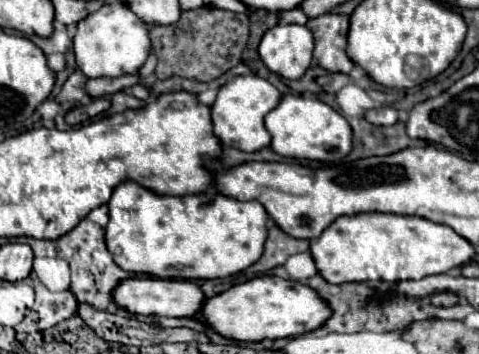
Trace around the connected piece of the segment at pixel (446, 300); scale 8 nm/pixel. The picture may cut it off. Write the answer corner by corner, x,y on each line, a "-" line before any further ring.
441,292
441,294
433,294
433,296
429,296
429,300
431,300
431,304
433,306
455,306
457,302
459,302
459,298
455,296
455,294
451,294
451,292

